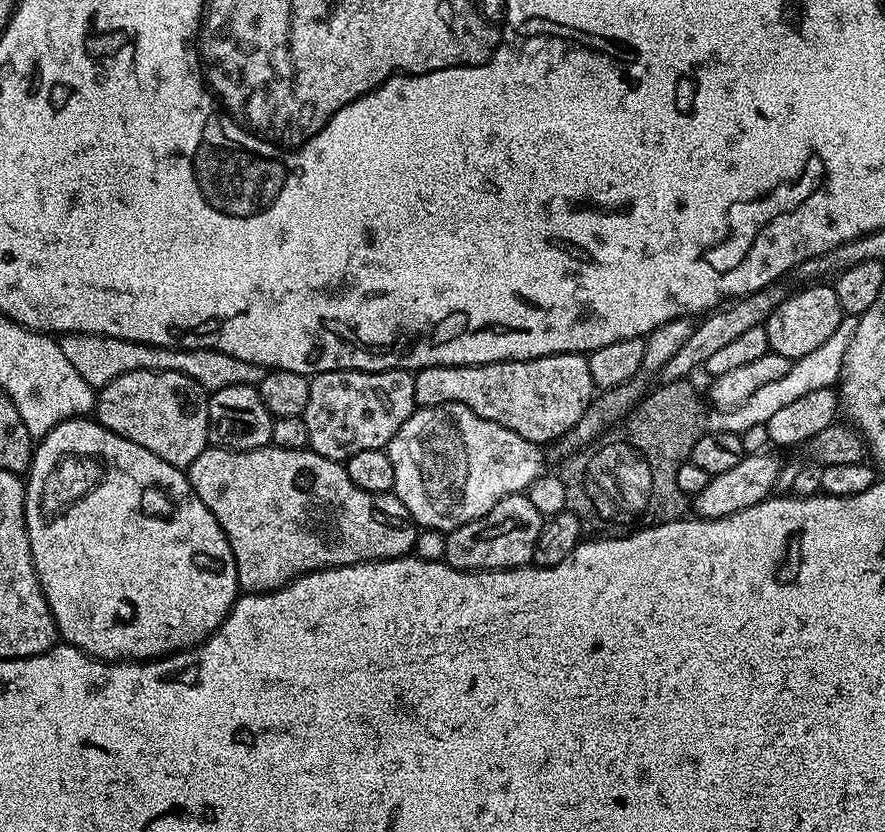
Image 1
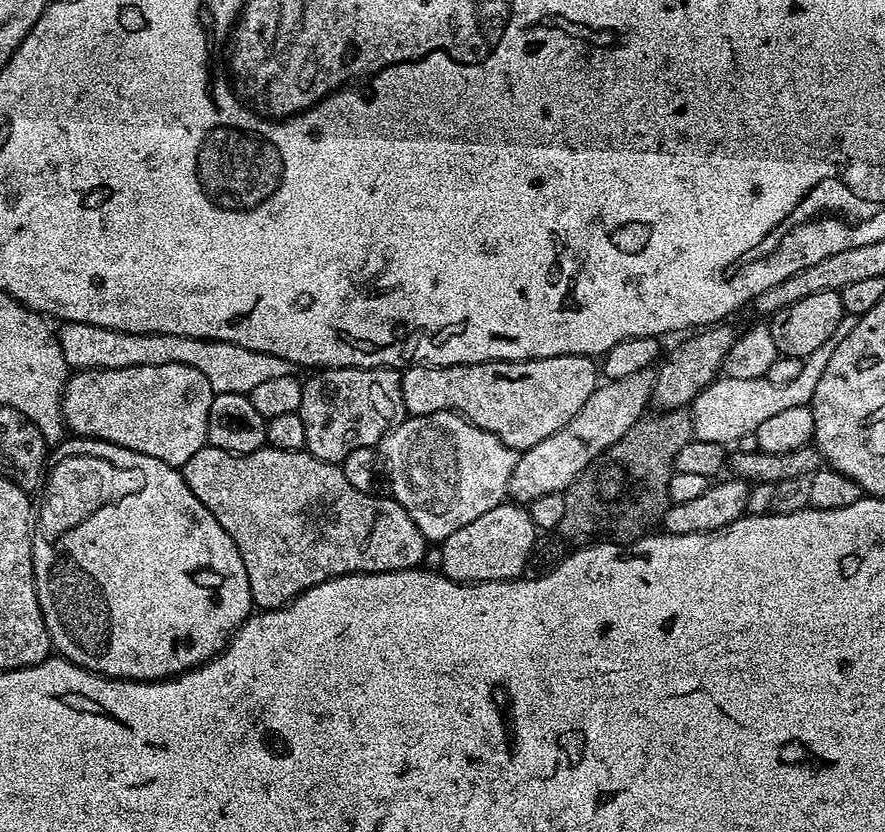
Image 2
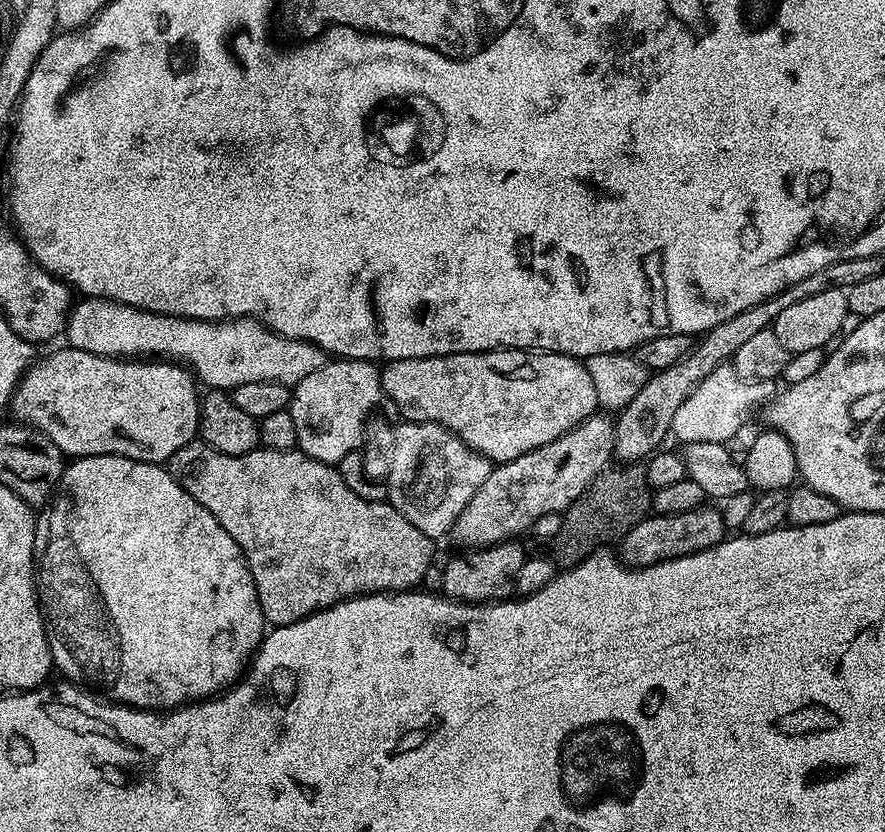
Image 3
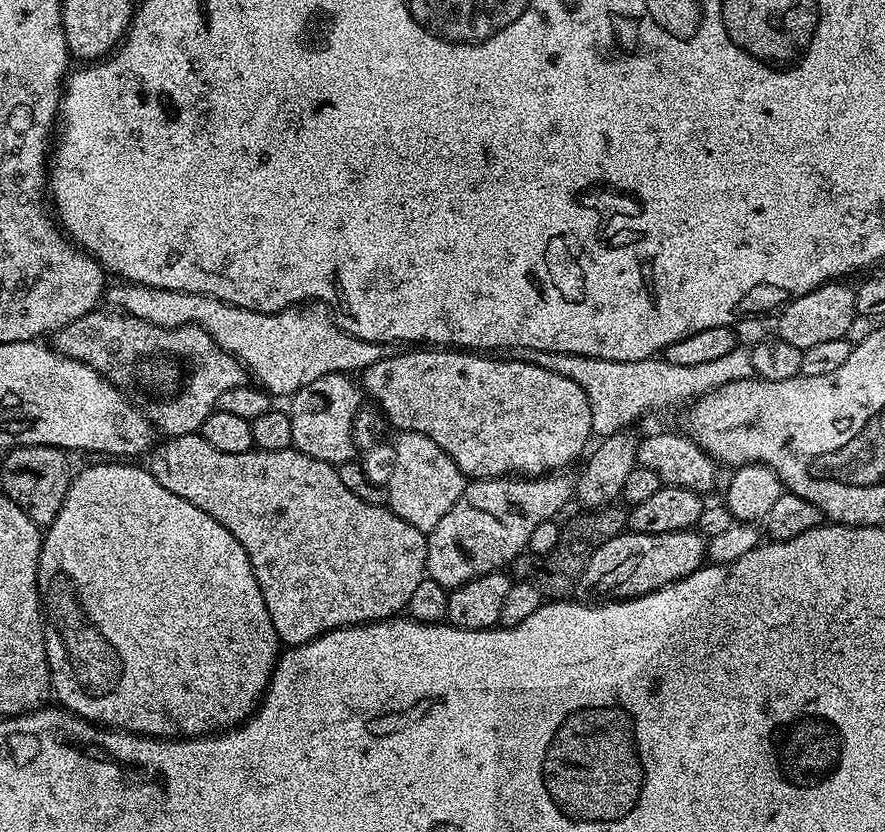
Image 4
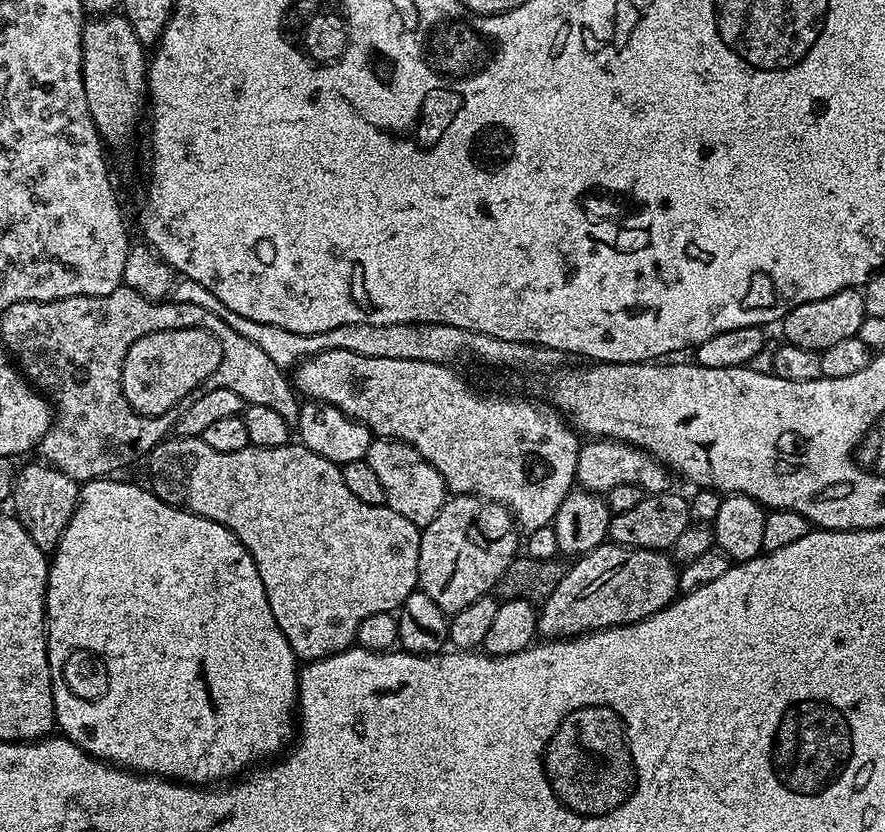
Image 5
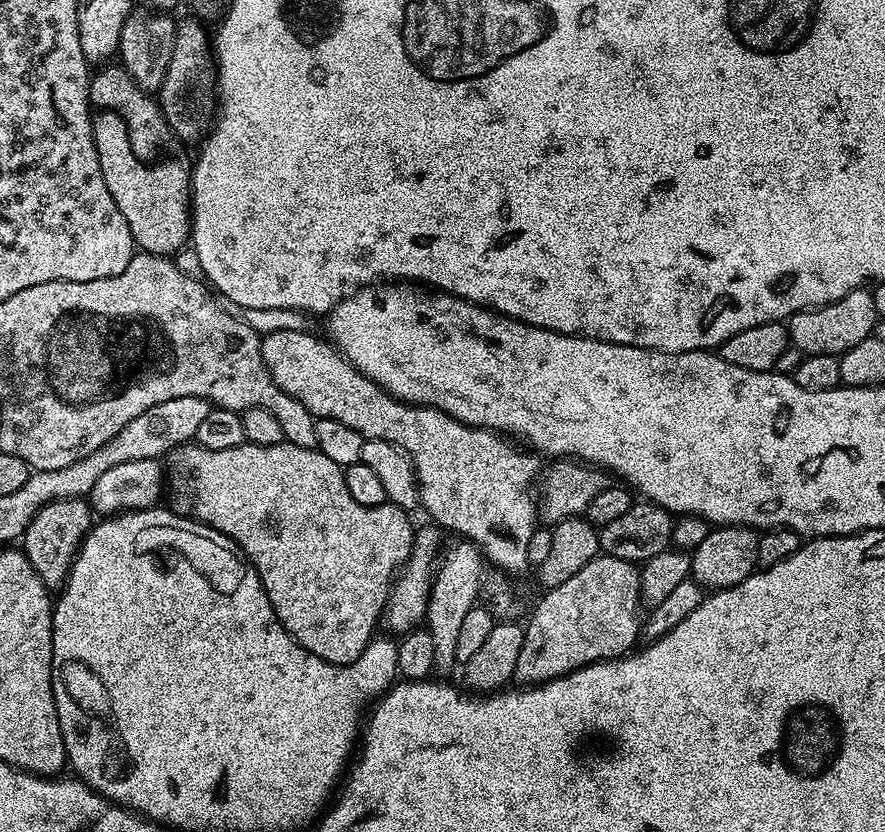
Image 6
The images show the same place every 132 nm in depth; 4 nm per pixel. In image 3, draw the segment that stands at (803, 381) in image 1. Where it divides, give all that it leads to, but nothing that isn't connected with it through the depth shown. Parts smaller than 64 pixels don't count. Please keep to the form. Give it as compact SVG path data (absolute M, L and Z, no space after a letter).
M722 362L700 385L691 392L674 414L671 435L687 446L694 442L728 444L744 428L744 423L767 405L776 395L777 385L770 380L744 380L732 369L731 363Z

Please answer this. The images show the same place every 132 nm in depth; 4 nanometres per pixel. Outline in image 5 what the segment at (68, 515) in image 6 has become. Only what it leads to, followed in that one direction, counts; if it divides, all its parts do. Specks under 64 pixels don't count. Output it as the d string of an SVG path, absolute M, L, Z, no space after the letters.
M43 462L28 464L17 475L12 485L11 511L20 525L34 538L34 542L46 554L51 553L62 538L76 505L80 502L80 484L74 478L62 474L52 465Z

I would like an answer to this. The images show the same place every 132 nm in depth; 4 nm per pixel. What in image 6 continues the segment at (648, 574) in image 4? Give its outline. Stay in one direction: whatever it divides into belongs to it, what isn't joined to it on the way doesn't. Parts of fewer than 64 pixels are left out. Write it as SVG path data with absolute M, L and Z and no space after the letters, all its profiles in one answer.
M601 554L586 562L562 586L547 589L536 609L527 613L528 624L523 625L524 641L518 654L515 683L545 684L587 664L629 655L637 647L636 639L639 641L642 636L640 571L628 560Z

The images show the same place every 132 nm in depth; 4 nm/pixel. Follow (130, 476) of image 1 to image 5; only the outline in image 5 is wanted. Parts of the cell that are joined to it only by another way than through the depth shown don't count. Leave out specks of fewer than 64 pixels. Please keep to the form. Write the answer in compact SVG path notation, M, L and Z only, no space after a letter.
M120 478L90 480L80 484L80 502L76 505L74 514L70 518L62 538L56 544L50 556L48 594L46 597L46 627L48 630L48 665L52 675L52 697L56 707L56 728L67 740L78 745L82 751L89 752L91 756L105 761L109 765L123 768L130 772L172 779L193 786L216 786L221 782L231 781L233 778L241 775L239 772L247 764L253 763L252 765L255 765L257 763L255 760L259 756L274 755L280 747L283 749L293 739L294 717L298 712L298 657L294 654L290 642L286 642L286 634L282 634L278 622L274 622L274 614L270 610L270 602L266 598L266 590L262 586L262 578L258 578L258 570L254 566L252 555L240 545L240 541L237 540L236 535L229 528L213 520L207 520L204 516L195 516L195 514L185 510L183 507L163 504L143 483L141 483L142 485L127 484L124 480L116 479Z

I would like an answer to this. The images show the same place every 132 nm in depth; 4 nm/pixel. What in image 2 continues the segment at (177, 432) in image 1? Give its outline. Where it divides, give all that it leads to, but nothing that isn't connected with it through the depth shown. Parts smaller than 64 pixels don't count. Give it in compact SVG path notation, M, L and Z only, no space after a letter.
M167 364L90 368L69 375L62 410L67 431L77 437L105 440L107 444L117 444L126 450L158 458L172 468L180 468L208 444L208 419L213 395L210 382L206 382L204 375L198 374L194 366Z

